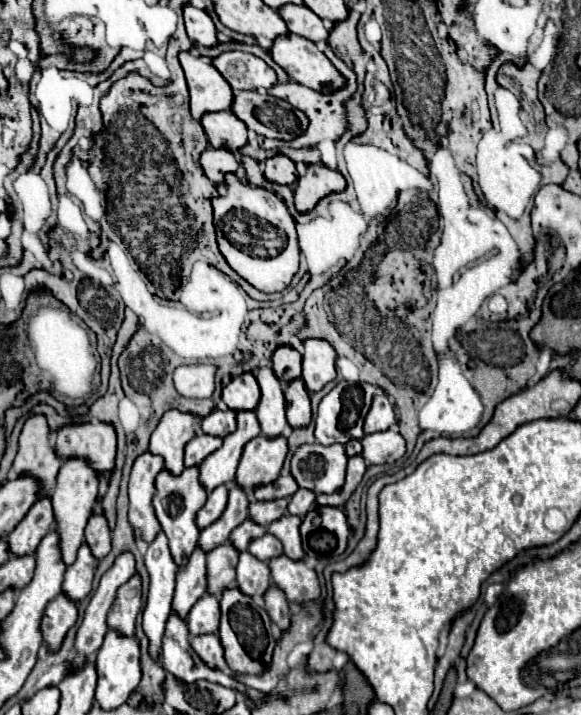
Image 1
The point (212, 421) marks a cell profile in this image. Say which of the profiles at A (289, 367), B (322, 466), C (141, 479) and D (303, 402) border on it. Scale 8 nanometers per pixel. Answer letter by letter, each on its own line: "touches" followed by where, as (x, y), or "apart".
A: apart
B: apart
C: apart
D: apart

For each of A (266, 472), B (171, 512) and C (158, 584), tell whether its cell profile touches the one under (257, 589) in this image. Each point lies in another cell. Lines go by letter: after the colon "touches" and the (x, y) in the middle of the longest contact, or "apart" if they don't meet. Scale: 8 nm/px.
A: apart
B: apart
C: apart

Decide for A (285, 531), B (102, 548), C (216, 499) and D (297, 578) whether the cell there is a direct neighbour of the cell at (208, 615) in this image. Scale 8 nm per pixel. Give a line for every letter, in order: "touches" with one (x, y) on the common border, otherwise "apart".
A: apart
B: apart
C: apart
D: apart

